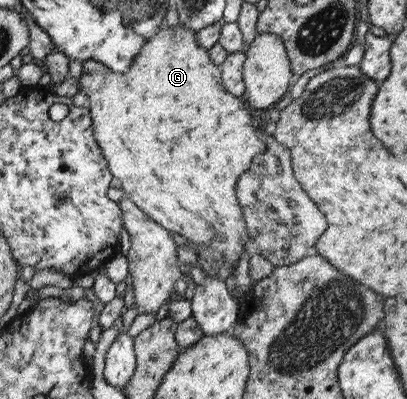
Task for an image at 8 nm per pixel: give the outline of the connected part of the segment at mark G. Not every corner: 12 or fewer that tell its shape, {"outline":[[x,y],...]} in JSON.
{"outline":[[162,24],[79,88],[123,195],[207,276],[253,250],[265,144],[196,32]]}

